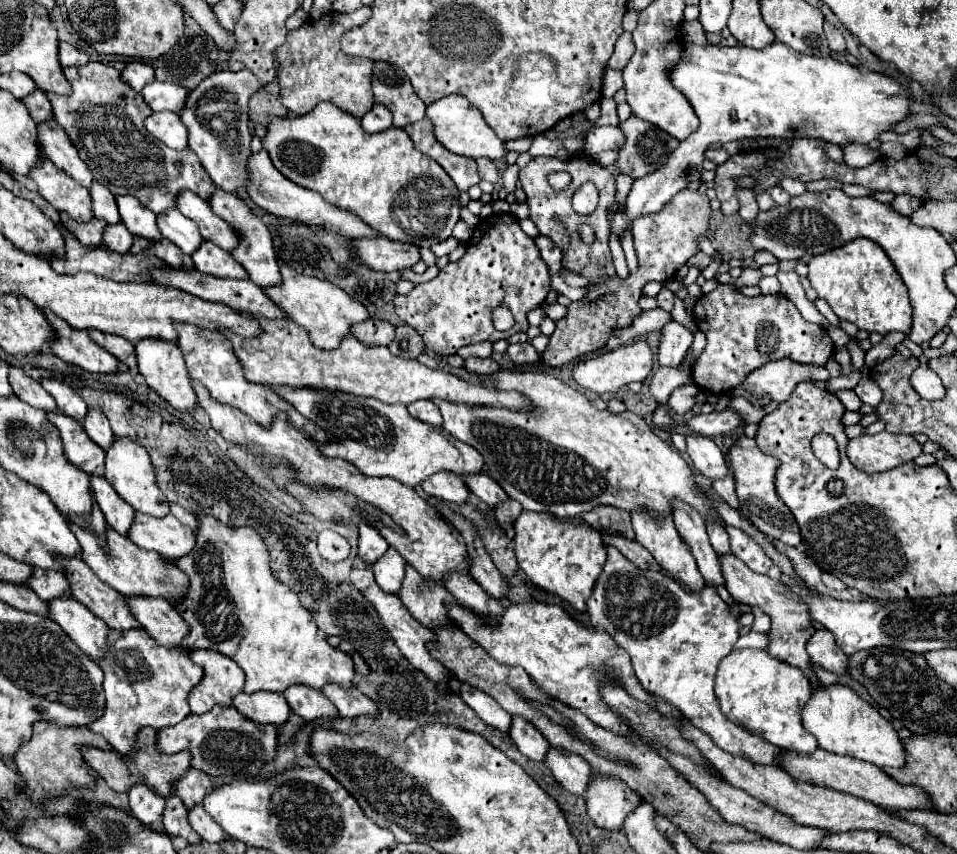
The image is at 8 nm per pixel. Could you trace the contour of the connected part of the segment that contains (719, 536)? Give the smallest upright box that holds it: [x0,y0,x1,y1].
[707,518,729,554]

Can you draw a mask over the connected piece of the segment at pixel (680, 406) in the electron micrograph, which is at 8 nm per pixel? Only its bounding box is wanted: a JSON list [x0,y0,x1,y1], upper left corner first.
[669,382,699,414]

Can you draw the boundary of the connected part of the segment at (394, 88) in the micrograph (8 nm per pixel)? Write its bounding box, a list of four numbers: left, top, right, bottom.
[373,62,425,128]

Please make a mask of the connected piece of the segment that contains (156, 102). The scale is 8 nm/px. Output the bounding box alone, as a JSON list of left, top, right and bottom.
[141,82,187,112]

